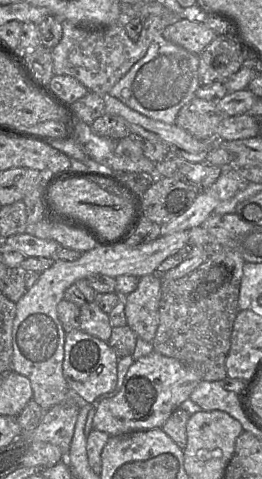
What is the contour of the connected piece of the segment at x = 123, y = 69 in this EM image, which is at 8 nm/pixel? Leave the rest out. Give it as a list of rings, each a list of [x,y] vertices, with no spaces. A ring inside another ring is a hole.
[[[149,16],[143,20],[142,29],[137,40],[131,40],[124,29],[124,20],[121,18],[116,23],[105,28],[88,28],[76,25],[67,20],[61,20],[62,37],[58,45],[51,49],[54,75],[69,75],[82,83],[90,92],[100,95],[108,94],[112,87],[141,59],[151,42],[157,35],[162,34],[163,21],[158,16]]]

